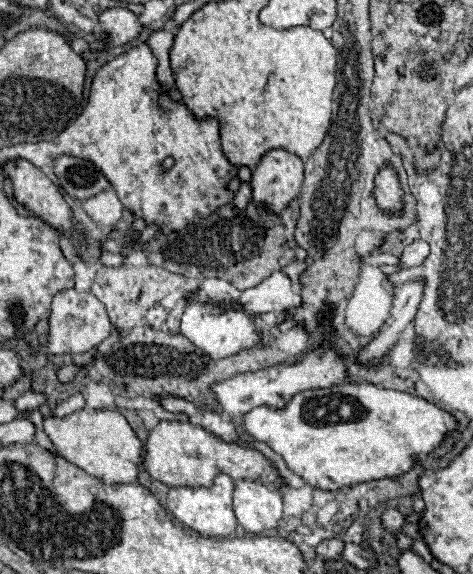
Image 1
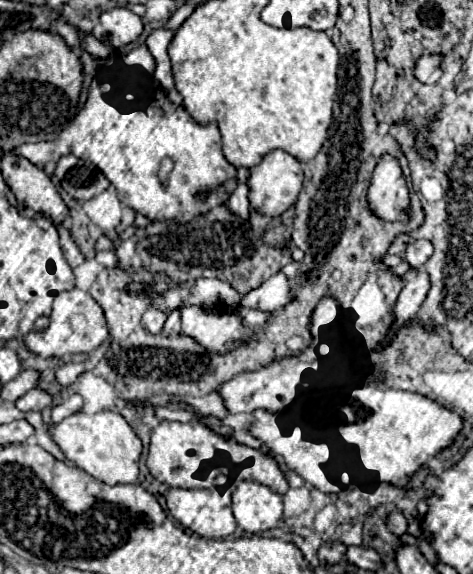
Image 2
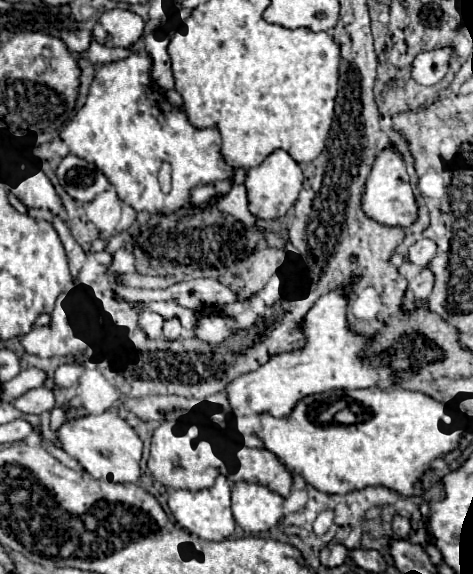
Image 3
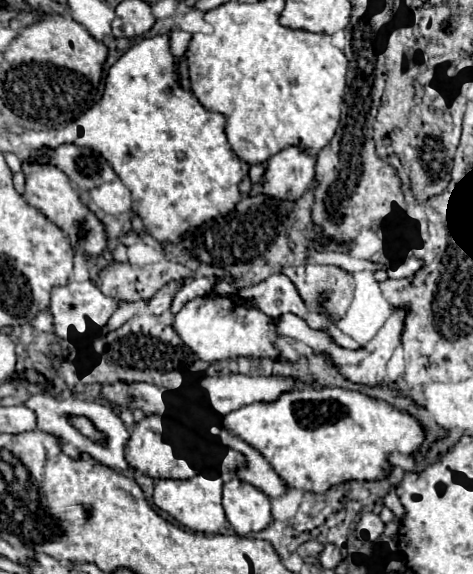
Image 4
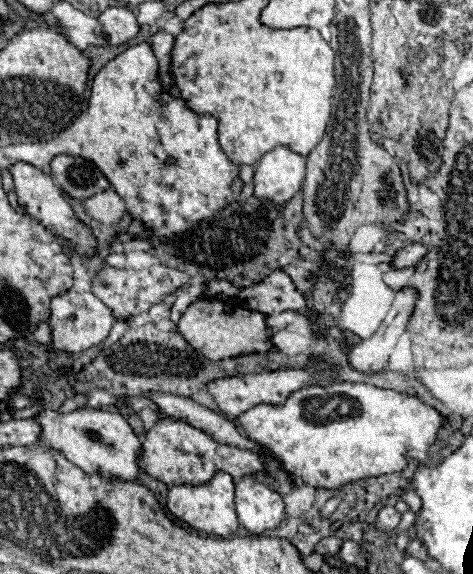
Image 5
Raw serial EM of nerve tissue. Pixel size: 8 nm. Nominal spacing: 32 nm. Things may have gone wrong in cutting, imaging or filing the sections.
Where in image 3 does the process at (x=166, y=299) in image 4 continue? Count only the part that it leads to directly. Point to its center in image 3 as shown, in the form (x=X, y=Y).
(x=150, y=323)

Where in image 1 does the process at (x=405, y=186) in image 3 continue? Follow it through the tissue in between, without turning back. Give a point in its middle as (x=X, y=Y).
(x=388, y=193)

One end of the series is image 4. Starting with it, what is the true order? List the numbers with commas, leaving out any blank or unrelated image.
4, 5, 1, 2, 3

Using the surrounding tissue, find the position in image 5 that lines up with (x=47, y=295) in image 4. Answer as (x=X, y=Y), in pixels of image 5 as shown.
(x=48, y=307)

